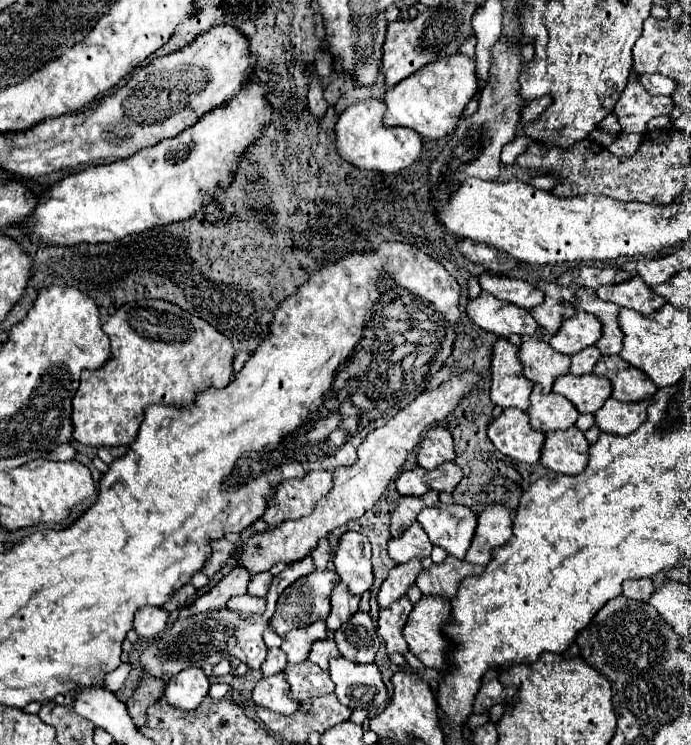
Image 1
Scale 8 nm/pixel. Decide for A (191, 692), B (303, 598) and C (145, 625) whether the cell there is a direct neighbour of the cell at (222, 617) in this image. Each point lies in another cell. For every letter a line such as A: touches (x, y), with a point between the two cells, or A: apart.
A: touches (186, 668)
B: touches (283, 591)
C: touches (159, 633)

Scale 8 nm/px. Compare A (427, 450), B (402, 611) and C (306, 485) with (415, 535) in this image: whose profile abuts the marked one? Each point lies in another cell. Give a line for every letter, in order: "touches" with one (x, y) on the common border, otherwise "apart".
A: apart
B: apart
C: apart

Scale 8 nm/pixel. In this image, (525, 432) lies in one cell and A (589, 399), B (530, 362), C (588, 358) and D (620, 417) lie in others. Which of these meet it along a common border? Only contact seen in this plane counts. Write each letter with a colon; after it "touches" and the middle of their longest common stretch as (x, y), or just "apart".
A: apart
B: apart
C: apart
D: apart

